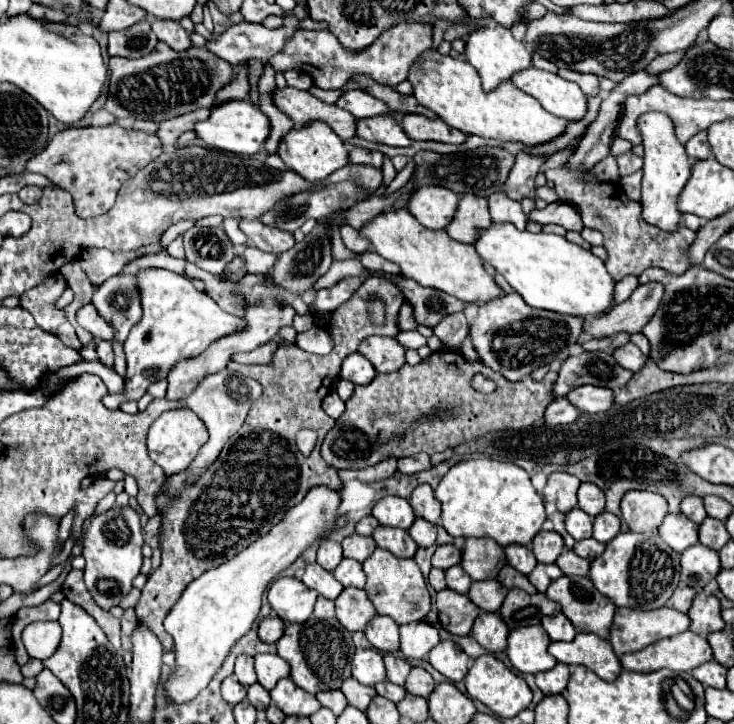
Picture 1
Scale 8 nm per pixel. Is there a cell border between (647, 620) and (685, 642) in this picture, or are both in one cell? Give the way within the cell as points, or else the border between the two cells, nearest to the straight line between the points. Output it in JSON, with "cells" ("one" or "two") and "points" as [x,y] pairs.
{"cells":"two","points":[[620,658],[626,653],[640,651],[640,649],[648,647],[648,645],[655,643],[657,640],[673,637],[689,630]]}

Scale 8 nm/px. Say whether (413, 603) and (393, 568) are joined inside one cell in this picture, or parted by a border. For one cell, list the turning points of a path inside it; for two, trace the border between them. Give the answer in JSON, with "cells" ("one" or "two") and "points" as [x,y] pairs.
{"cells":"one","points":[[402,606]]}

